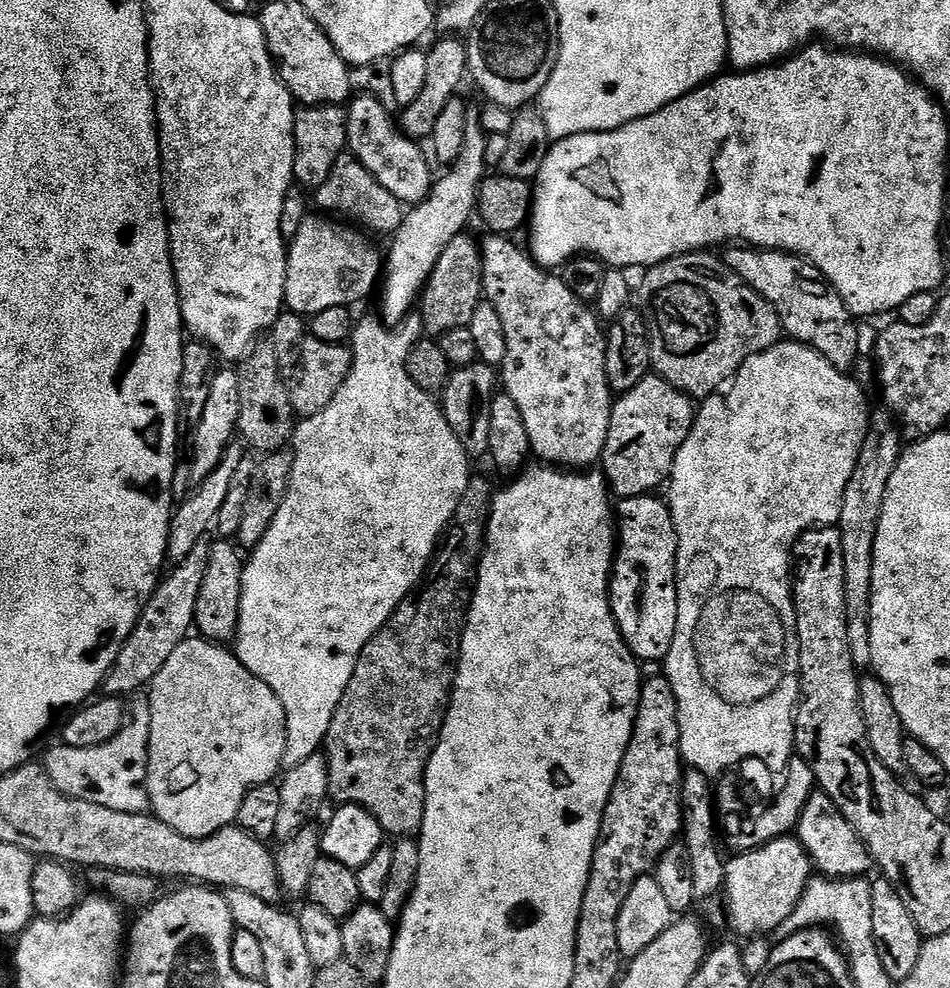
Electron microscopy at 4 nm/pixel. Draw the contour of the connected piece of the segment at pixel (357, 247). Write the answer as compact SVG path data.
M320 214L307 215L297 236L288 244L284 291L287 311L310 318L318 314L318 310L343 304L356 306L363 296L371 292L373 295L382 276L382 256L367 239L371 240L363 231L347 223Z

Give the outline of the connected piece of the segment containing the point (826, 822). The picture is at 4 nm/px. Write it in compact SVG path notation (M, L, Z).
M825 792L812 793L810 802L806 802L806 810L802 810L802 818L796 823L794 836L807 850L813 869L819 875L829 876L831 880L855 880L867 877L868 871L873 871L874 861L866 842Z

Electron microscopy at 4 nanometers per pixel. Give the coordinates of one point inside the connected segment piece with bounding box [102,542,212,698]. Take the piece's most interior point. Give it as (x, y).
(164, 622)

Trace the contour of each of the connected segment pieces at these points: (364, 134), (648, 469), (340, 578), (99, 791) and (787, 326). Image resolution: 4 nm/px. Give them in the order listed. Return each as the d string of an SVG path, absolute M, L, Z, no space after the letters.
M357 95L347 109L347 138L351 155L356 156L358 162L362 162L362 166L366 166L366 170L370 170L370 174L378 178L378 183L386 186L386 190L390 190L390 194L394 194L394 198L398 198L401 204L421 204L430 194L434 175L433 165L420 149L419 143L405 136L400 130L397 117L372 96Z
M655 374L642 378L642 382L634 386L634 390L623 393L612 405L610 430L606 434L602 457L602 471L611 495L616 498L634 498L663 489L671 477L674 458L678 458L678 450L682 450L682 442L686 442L692 423L696 421L696 414L697 409L691 396L679 392L673 384Z
M413 314L399 326L389 326L383 320L375 315L368 316L365 320L357 319L355 321L350 347L352 350L352 369L346 378L346 382L342 382L342 386L338 390L338 394L334 394L334 398L330 402L330 406L326 406L326 410L322 410L316 416L305 416L298 424L298 440L300 438L300 452L294 455L294 466L290 474L290 486L286 498L282 502L282 506L278 510L278 514L274 514L274 522L270 522L270 530L266 530L266 538L262 538L262 542L258 547L251 549L250 559L245 563L244 573L242 574L242 606L240 607L240 621L238 622L238 630L234 641L234 651L236 656L242 662L242 666L246 666L246 670L250 670L250 674L254 674L258 678L262 678L262 682L266 682L266 686L270 686L270 690L274 690L274 694L282 702L282 710L286 710L286 754L284 755L284 768L289 769L294 766L301 765L306 762L306 758L317 755L325 747L328 731L330 730L330 722L334 718L334 710L338 710L338 702L342 702L342 694L346 694L346 686L350 686L350 678L354 674L354 666L358 662L358 658L362 654L362 650L366 650L366 646L370 642L370 638L374 638L374 634L378 634L378 630L387 620L392 617L394 610L398 605L405 603L411 597L414 589L424 579L429 564L432 563L432 557L436 554L436 549L440 542L440 537L444 535L447 527L452 522L452 515L456 513L458 502L462 498L462 494L466 490L470 479L470 471L468 472L468 463L470 457L468 452L462 446L462 442L458 442L458 438L454 438L454 430L450 430L450 422L446 422L444 417L443 407L439 403L436 404L431 395L423 392L414 382L414 378L410 378L408 373L408 355L410 350L422 338L424 332L424 323L420 320L419 315Z
M140 698L136 705L131 705L130 715L124 728L110 742L102 742L102 746L66 746L61 743L42 757L42 763L54 786L67 796L77 796L83 800L94 802L98 806L106 806L110 810L122 810L126 814L148 812L148 747L150 746L150 706L147 699Z
M751 246L725 247L722 259L727 268L742 278L744 284L758 290L758 294L772 304L780 319L781 329L787 335L789 332L792 335L789 337L795 343L813 348L822 354L822 358L826 358L826 362L830 362L830 366L841 370L851 369L860 352L857 321L845 306L843 298L836 293L836 287L813 264L801 256L791 256L789 252L773 252Z

